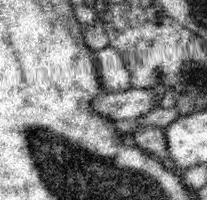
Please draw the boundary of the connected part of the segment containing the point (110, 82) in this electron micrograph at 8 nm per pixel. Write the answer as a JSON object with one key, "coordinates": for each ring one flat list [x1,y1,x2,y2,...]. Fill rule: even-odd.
{"coordinates":[[107,46,93,53,96,71,98,72,101,88,109,93,117,93,131,89,130,72,123,61,123,54,114,47]]}

